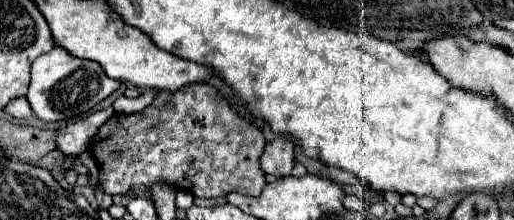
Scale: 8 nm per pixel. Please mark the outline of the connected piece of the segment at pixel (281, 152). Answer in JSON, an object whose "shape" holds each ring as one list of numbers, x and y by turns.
{"shape":[[279,135,265,145,263,155,261,155,261,169,269,175,275,175,275,177,291,175,293,159,295,159,293,155,295,155,293,141]]}

